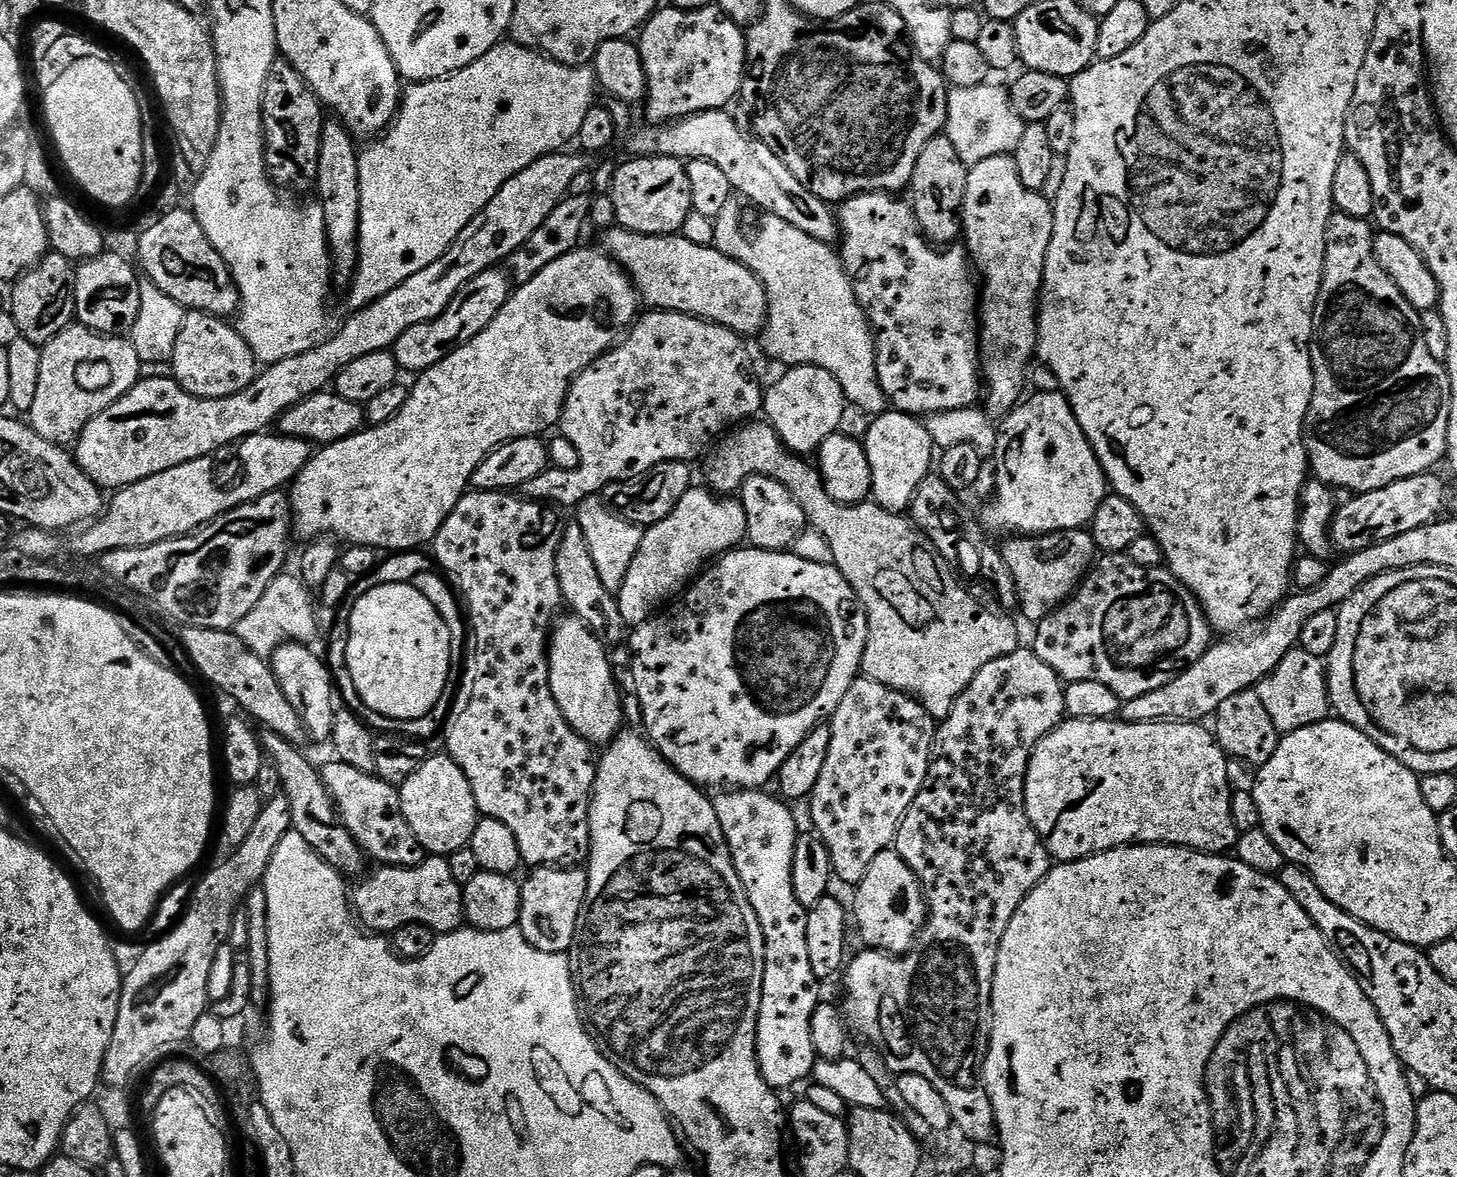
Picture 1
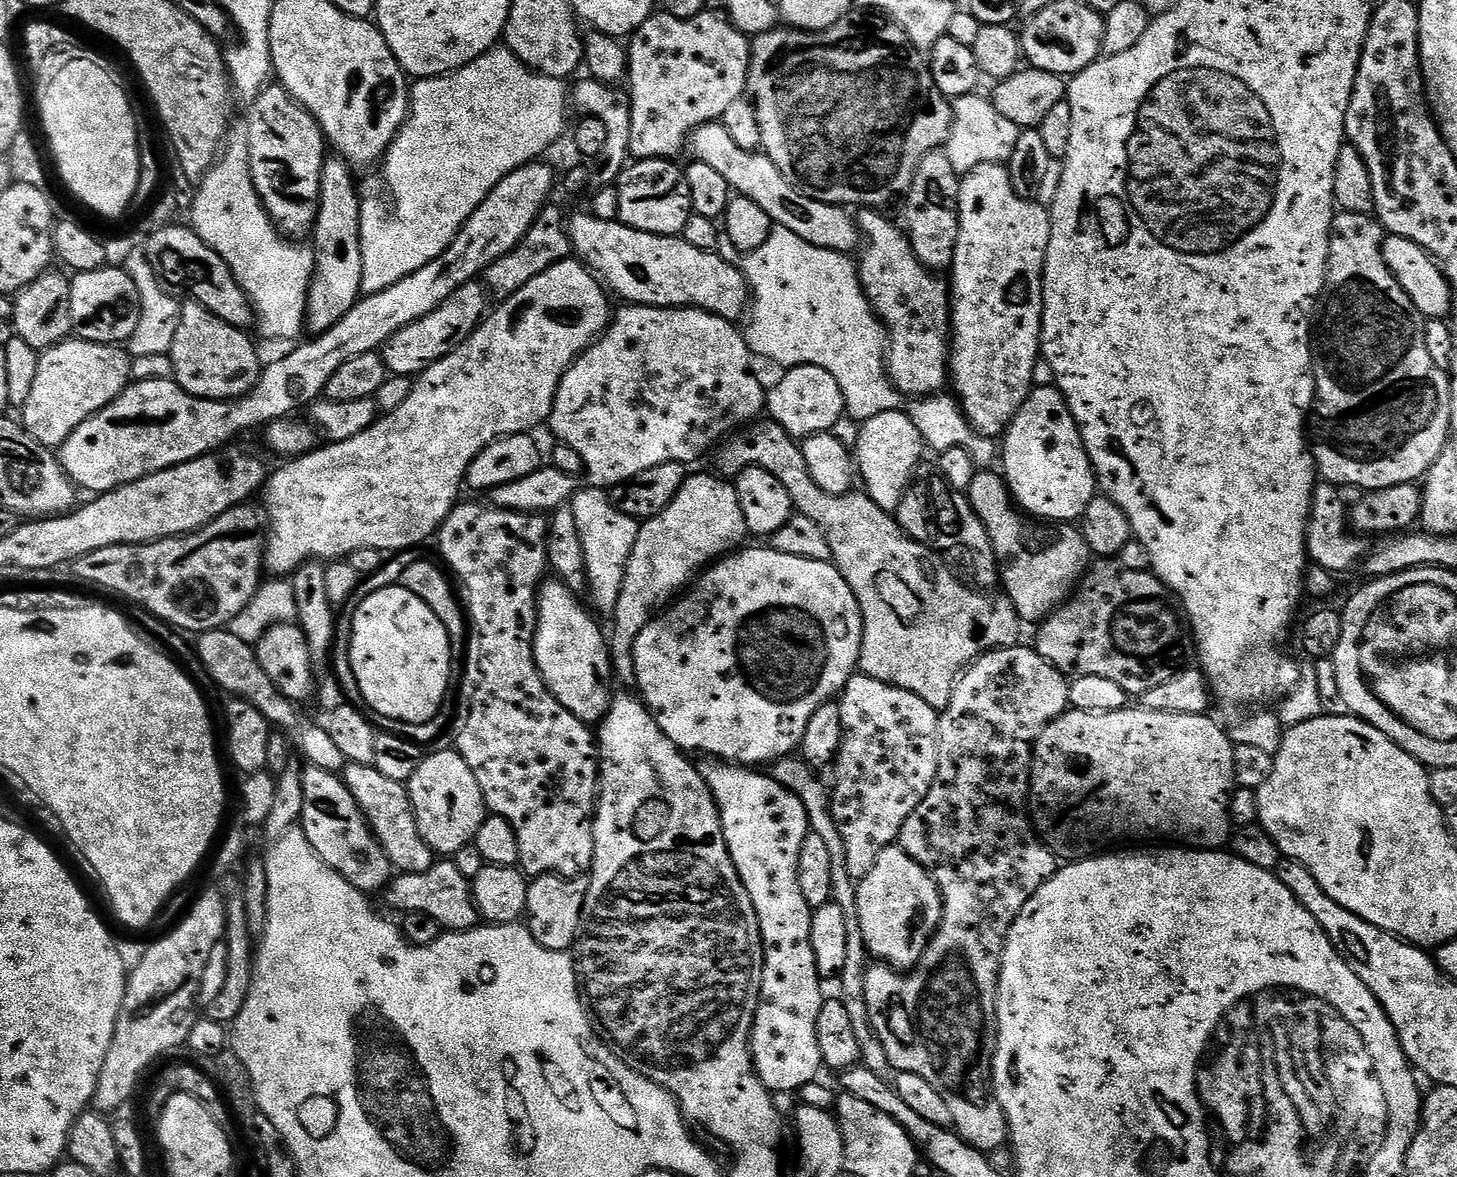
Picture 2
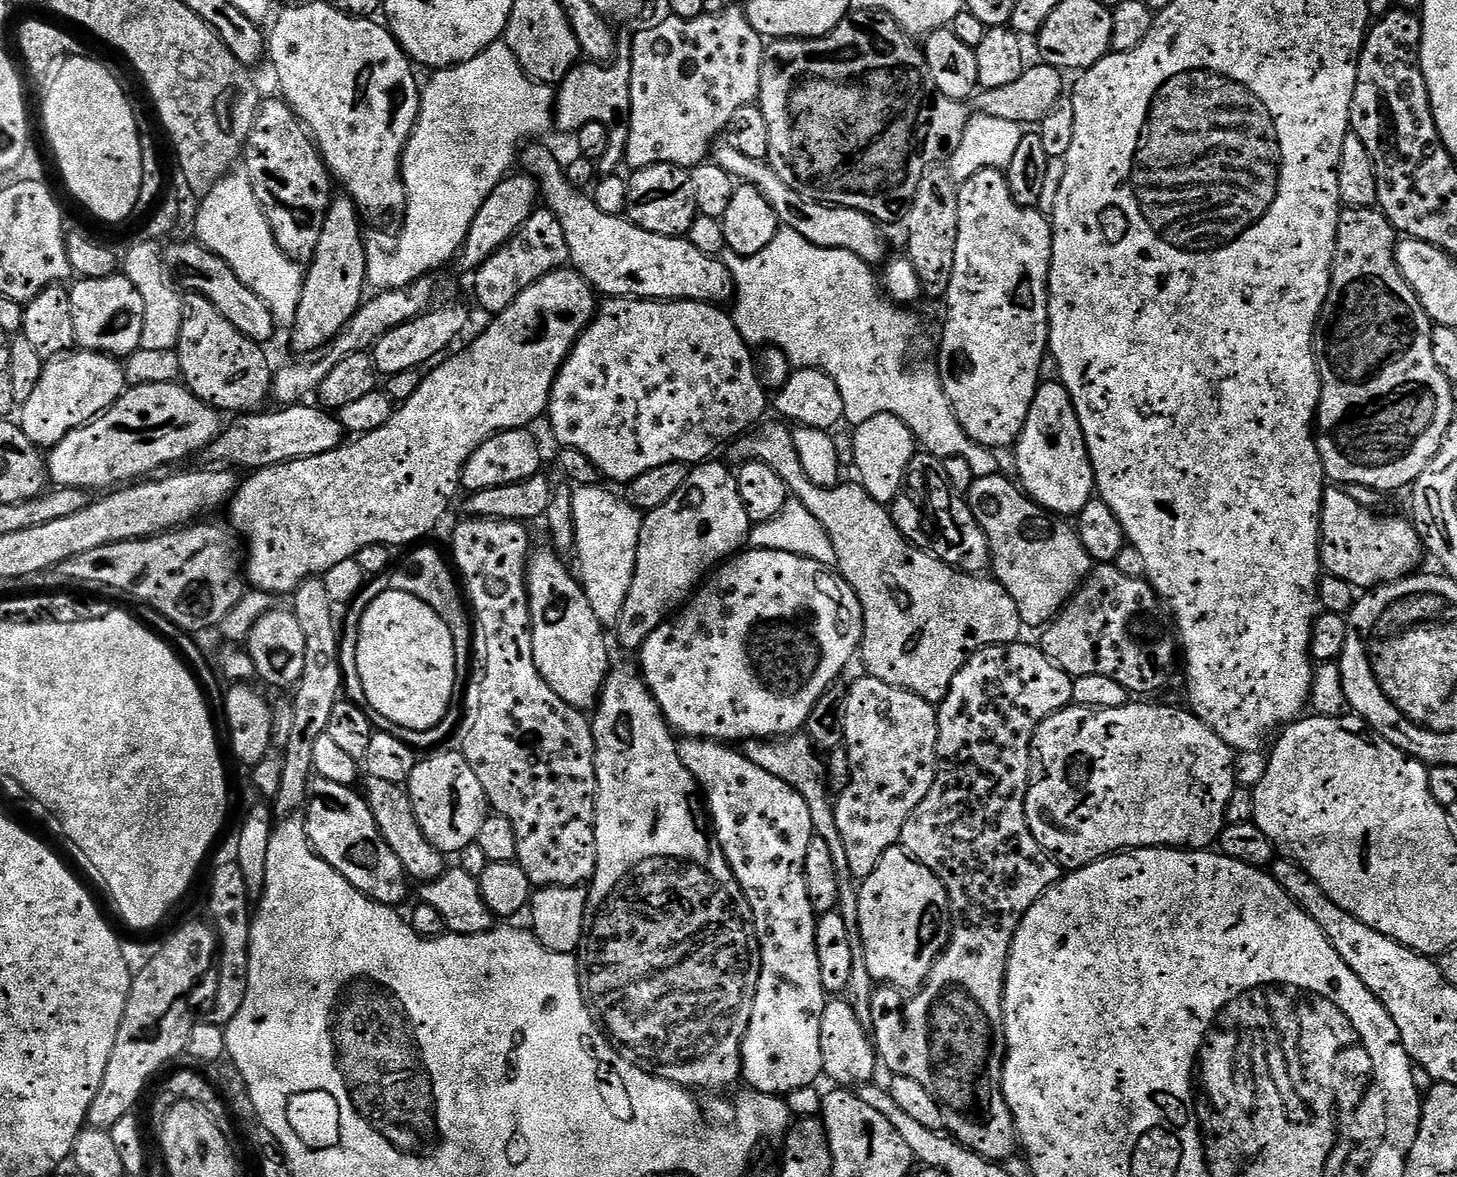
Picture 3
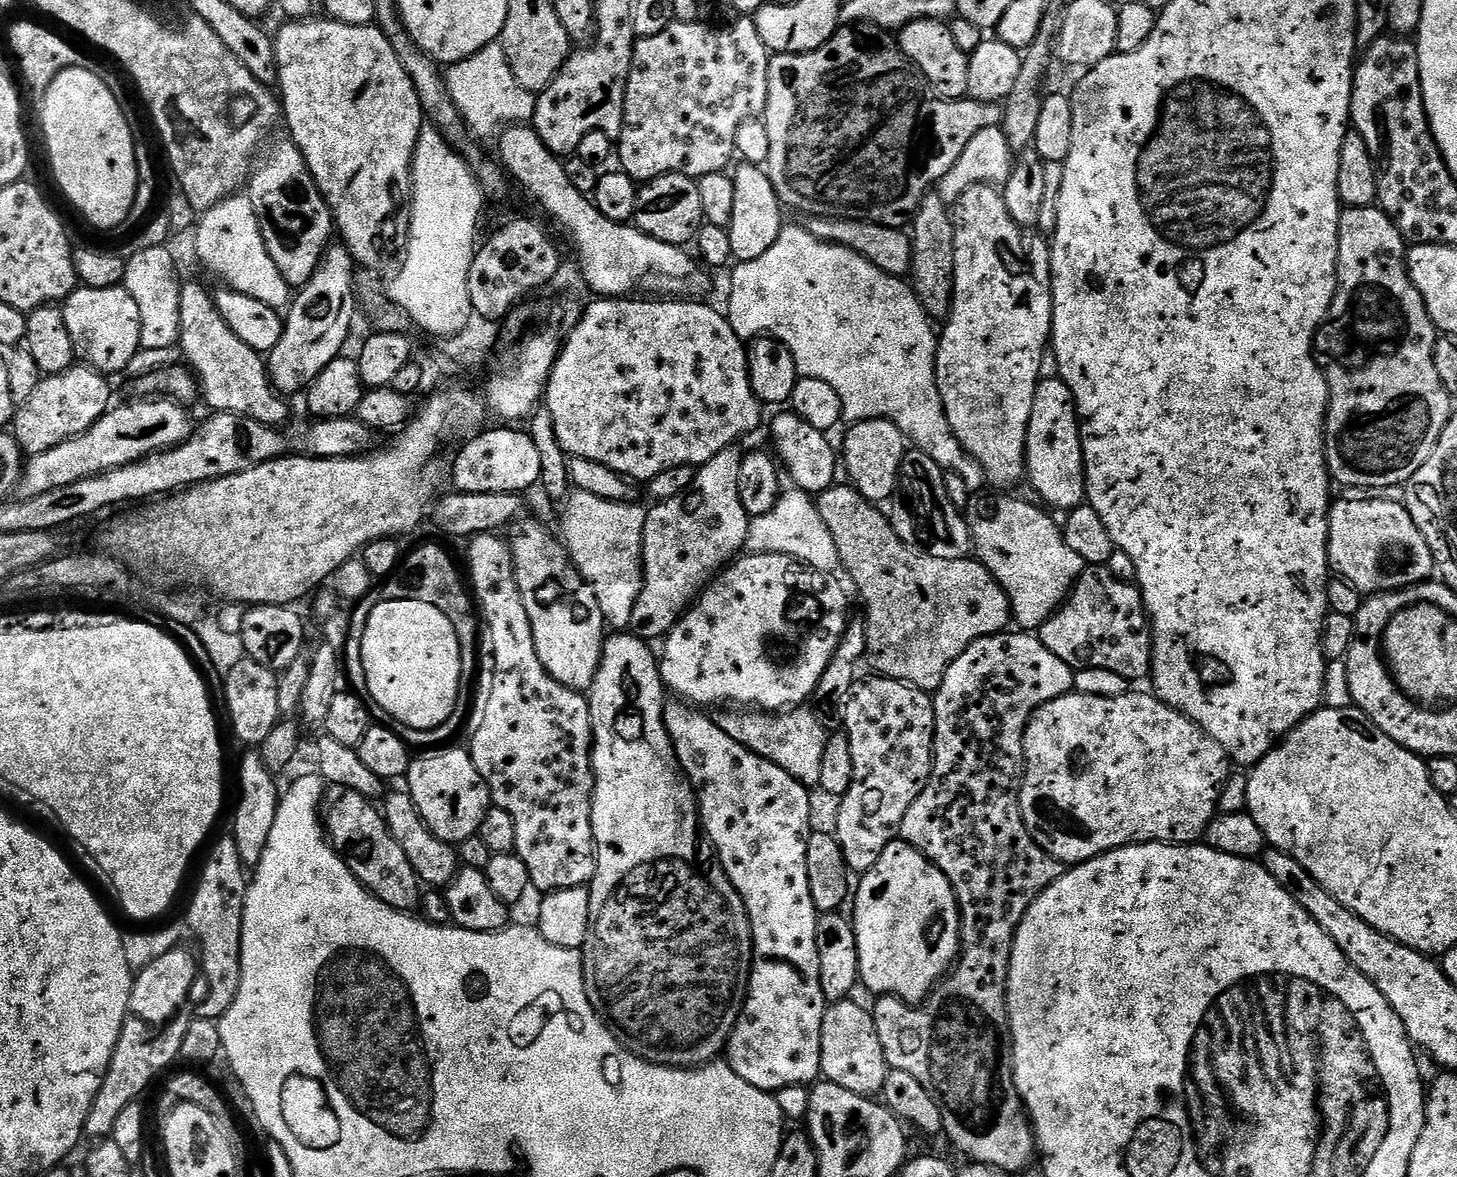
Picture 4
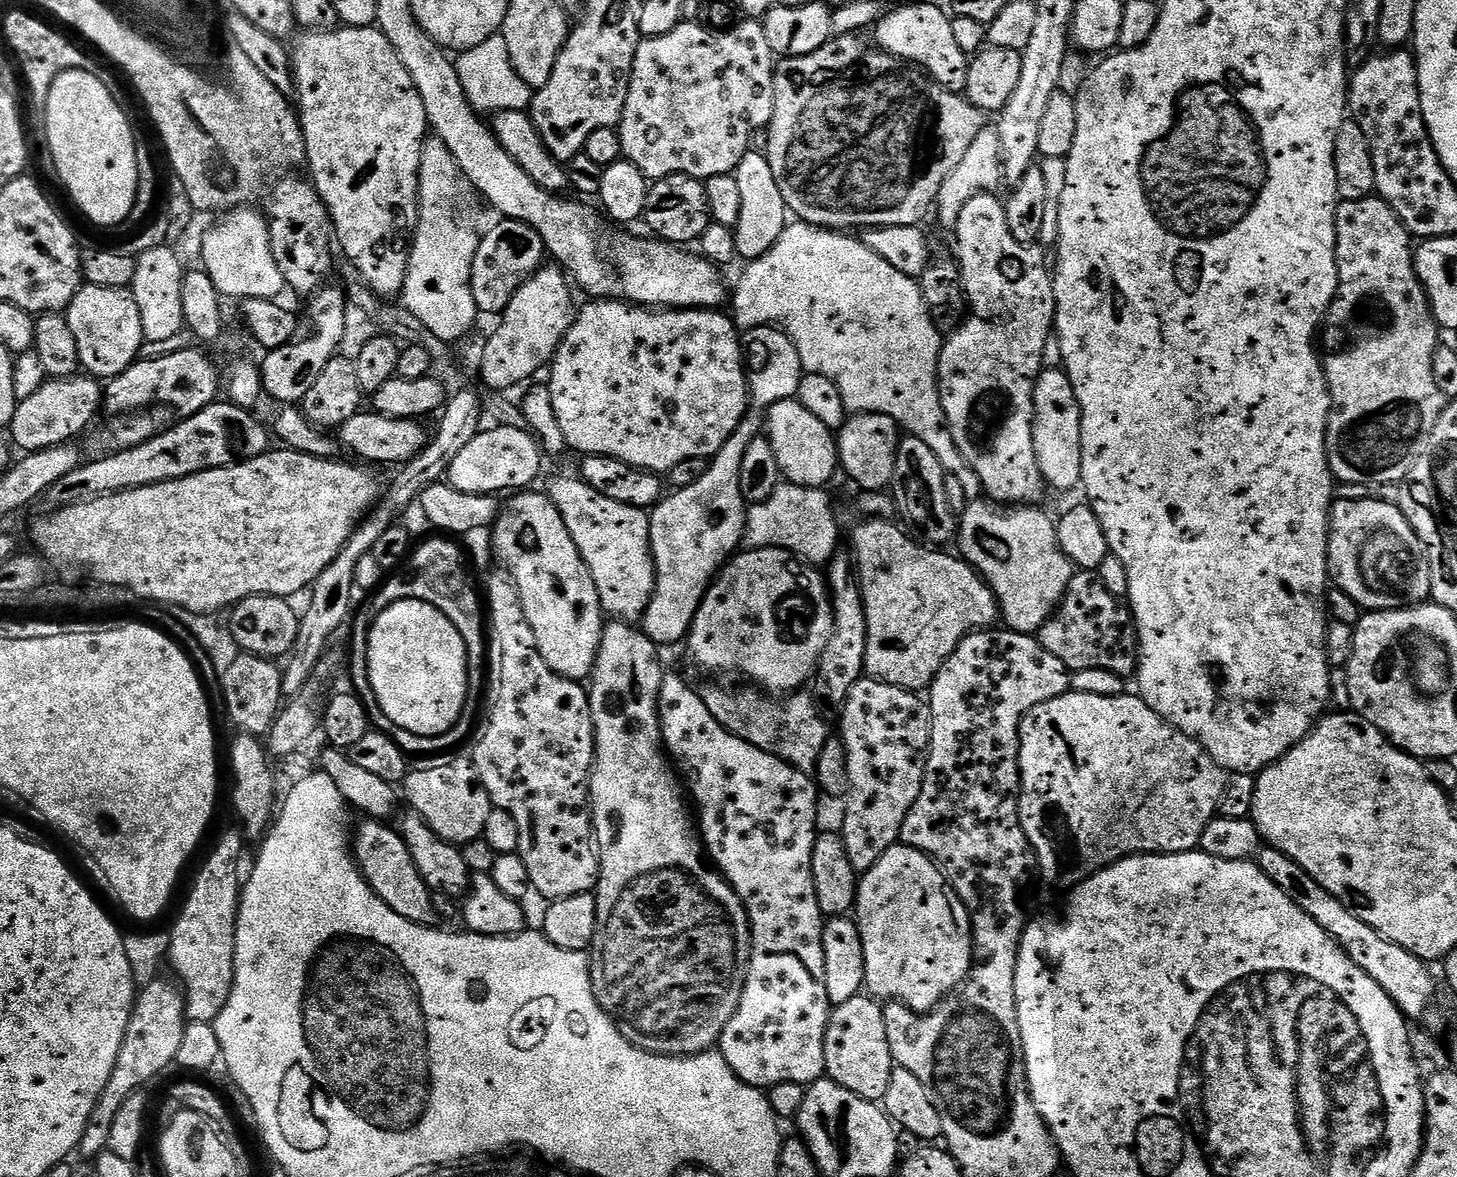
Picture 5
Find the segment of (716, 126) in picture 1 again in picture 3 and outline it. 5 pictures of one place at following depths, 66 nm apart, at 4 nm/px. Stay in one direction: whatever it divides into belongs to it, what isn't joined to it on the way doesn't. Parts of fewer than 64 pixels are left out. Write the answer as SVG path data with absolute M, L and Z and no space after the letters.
M725 142L715 149L714 163L722 166L722 170L729 172L733 180L756 187L773 208L779 223L785 228L802 234L806 242L819 248L850 250L850 254L858 254L862 262L873 266L883 265L889 259L888 244L884 241L883 234L880 233L881 225L871 216L867 216L865 212L849 208L835 208L832 204L819 204L816 200L808 200L805 196L800 196L794 190L790 190L778 178L771 164L764 160L748 158Z

